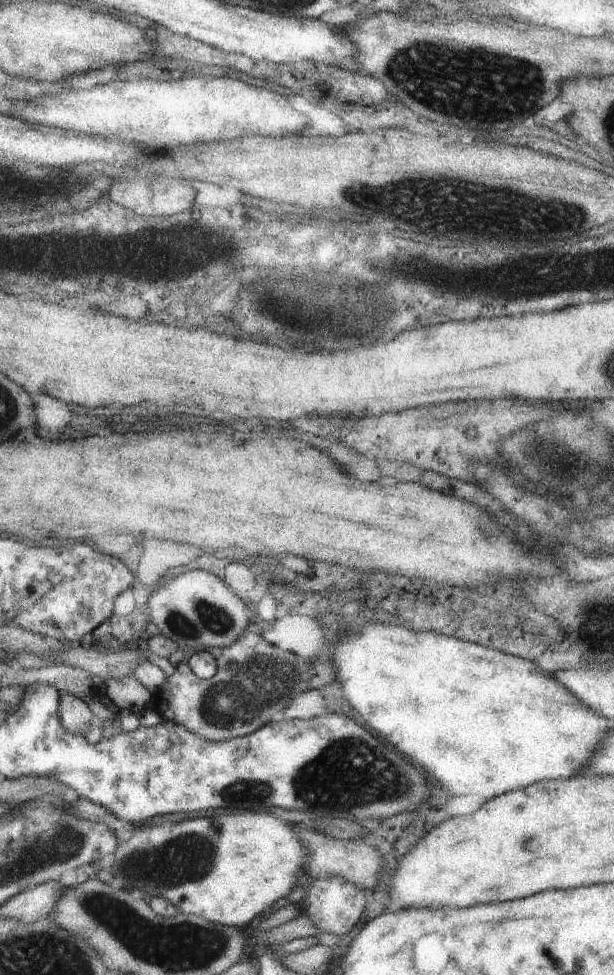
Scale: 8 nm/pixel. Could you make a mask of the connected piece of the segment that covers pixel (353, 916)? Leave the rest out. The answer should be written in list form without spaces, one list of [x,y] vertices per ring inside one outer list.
[[[331,876],[331,878],[317,878],[307,887],[305,898],[305,914],[311,916],[315,926],[325,934],[347,934],[357,926],[365,914],[367,908],[367,894],[357,884],[345,880],[343,876]]]

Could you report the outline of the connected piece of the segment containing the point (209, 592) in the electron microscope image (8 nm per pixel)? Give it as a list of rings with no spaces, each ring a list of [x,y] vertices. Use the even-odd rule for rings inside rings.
[[[187,572],[175,580],[171,580],[167,586],[159,588],[155,594],[150,595],[149,608],[151,622],[161,630],[160,634],[168,636],[177,642],[182,651],[207,650],[213,647],[228,647],[243,637],[245,630],[251,626],[251,606],[238,595],[224,580],[209,574],[209,572]]]

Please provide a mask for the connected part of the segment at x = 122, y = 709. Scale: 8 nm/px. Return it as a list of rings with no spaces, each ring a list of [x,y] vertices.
[[[135,676],[106,679],[96,690],[104,707],[120,716],[144,711],[156,697]]]

